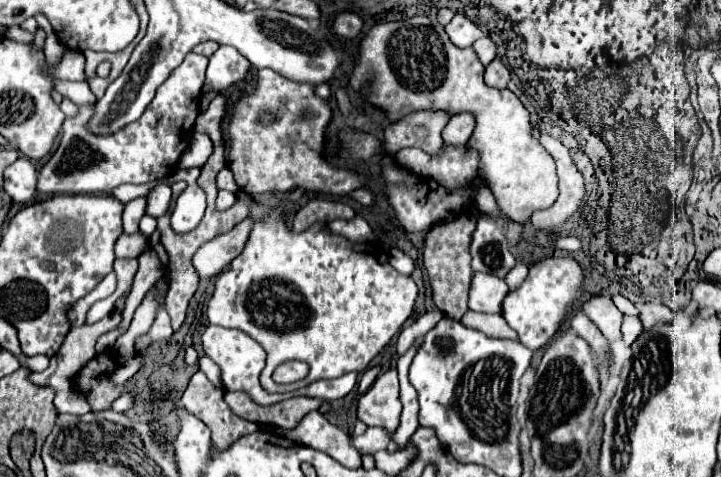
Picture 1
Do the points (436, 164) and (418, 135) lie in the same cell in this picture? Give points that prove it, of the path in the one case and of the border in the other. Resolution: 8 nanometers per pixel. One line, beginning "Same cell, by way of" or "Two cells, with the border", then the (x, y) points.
Two cells, with the border (393, 156), (403, 148), (418, 148), (422, 149), (422, 151), (425, 151), (429, 154), (438, 154), (439, 150), (441, 150), (445, 142)

